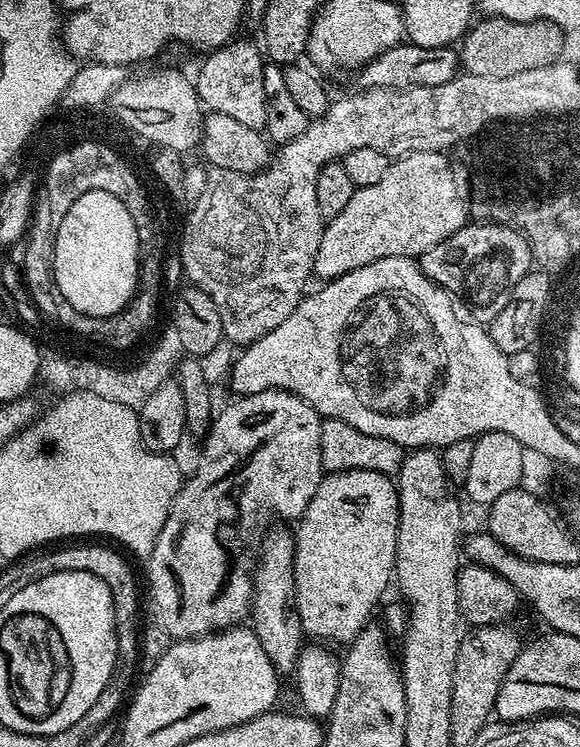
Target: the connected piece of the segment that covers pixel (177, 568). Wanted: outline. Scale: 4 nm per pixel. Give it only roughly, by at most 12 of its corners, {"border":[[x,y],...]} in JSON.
{"border":[[268,388],[217,414],[146,557],[173,641],[237,627],[230,535],[299,521],[322,417]]}

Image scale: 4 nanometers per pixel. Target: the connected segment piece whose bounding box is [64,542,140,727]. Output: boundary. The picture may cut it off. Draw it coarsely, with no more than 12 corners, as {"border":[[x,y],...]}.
{"border":[[104,542],[64,546],[64,572],[110,586],[118,659],[89,710],[102,727],[138,664],[136,576],[123,551]]}

